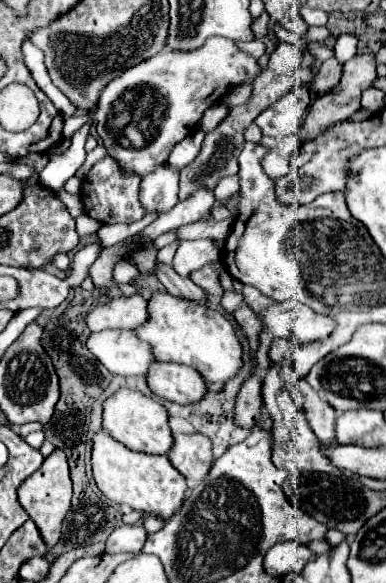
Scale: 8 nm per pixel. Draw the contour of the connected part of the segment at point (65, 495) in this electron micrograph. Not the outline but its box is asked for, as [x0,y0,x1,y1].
[17,449,71,547]

